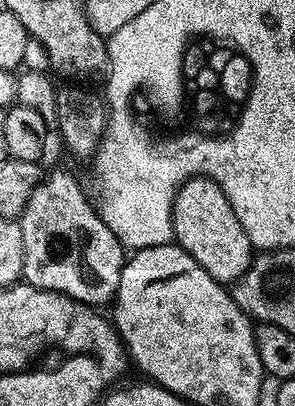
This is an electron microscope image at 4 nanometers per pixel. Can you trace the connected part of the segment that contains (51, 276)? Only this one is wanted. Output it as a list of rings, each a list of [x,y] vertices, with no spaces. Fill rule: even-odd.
[[[53,172],[46,175],[34,186],[22,210],[19,223],[23,234],[23,270],[24,283],[58,292],[80,304],[90,306],[108,305],[117,295],[119,278],[127,259],[127,249],[111,234],[103,222],[94,201],[85,197],[81,184],[69,172]]]

